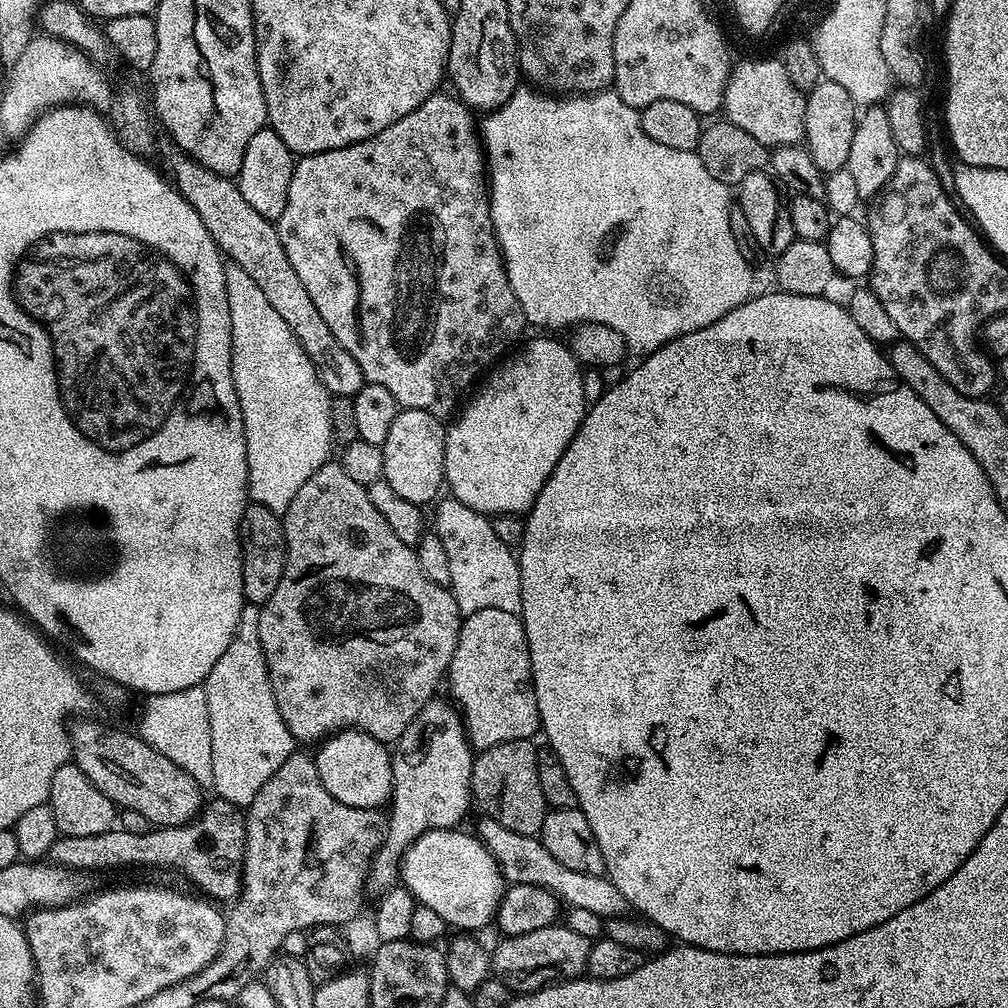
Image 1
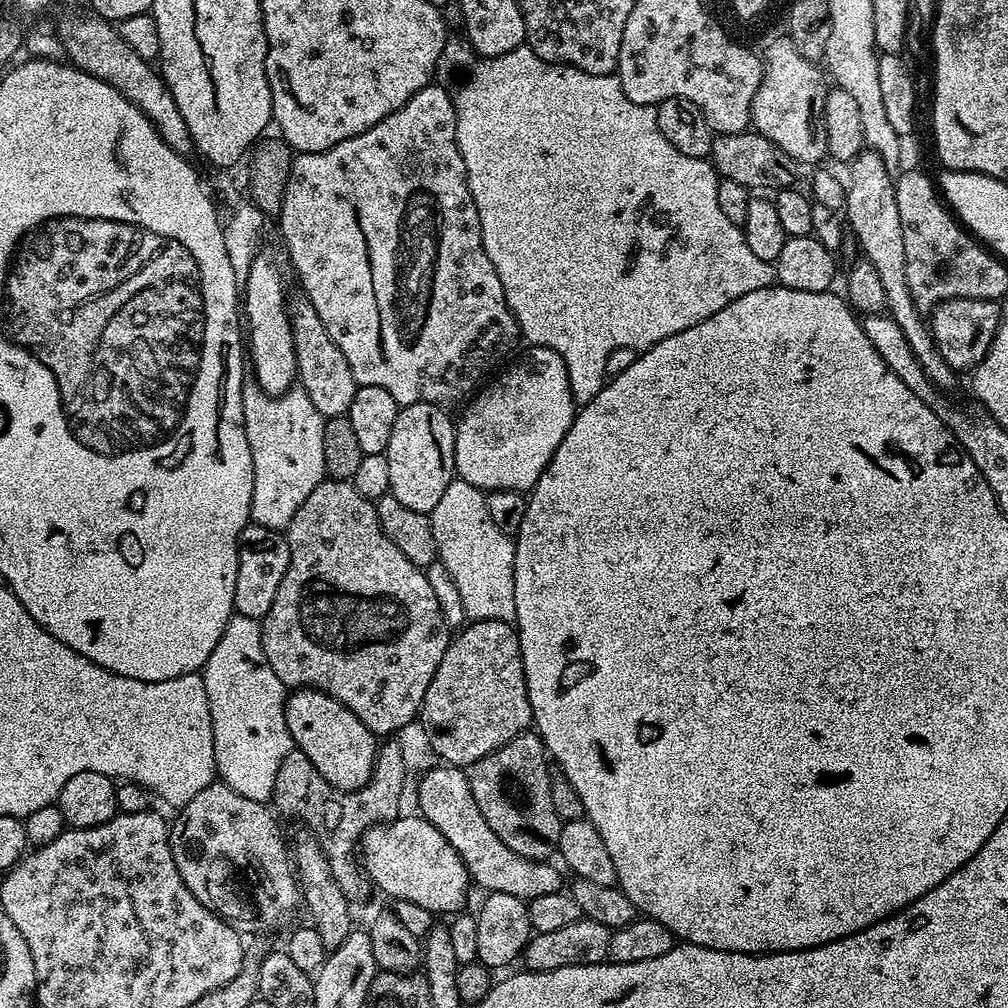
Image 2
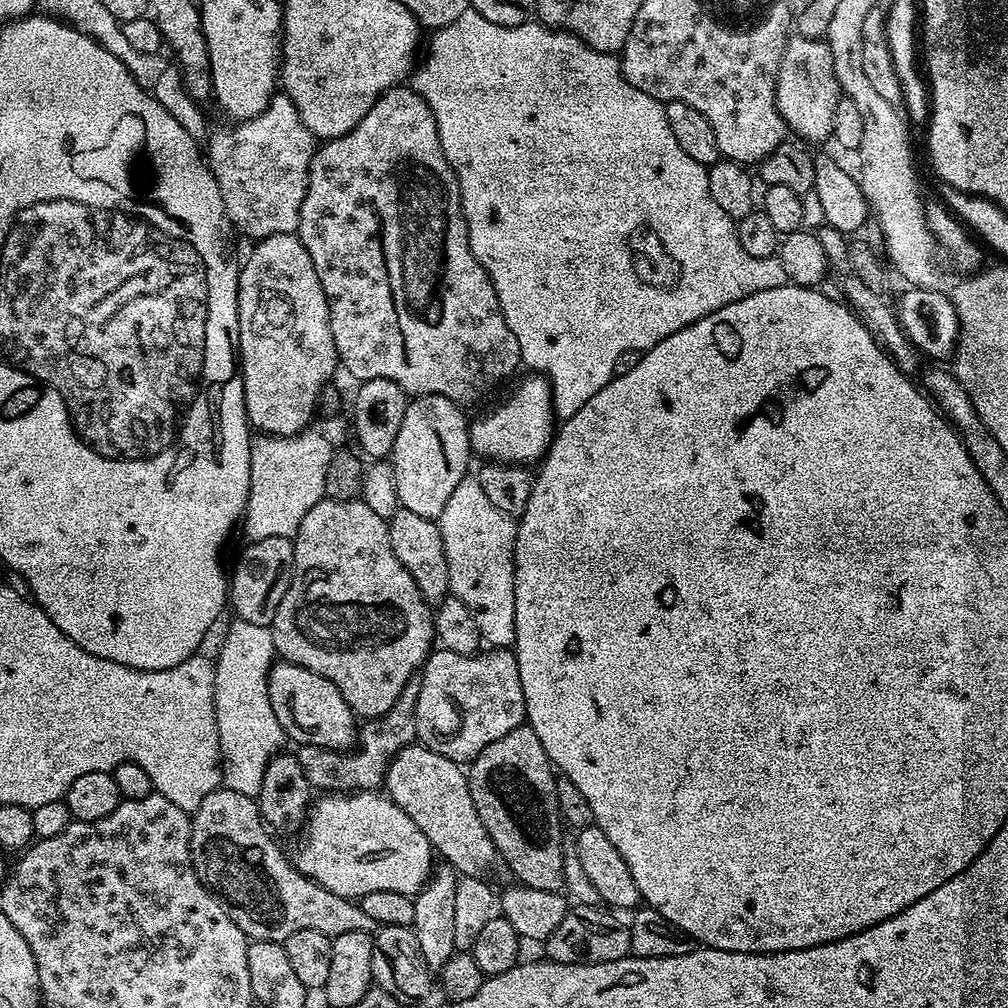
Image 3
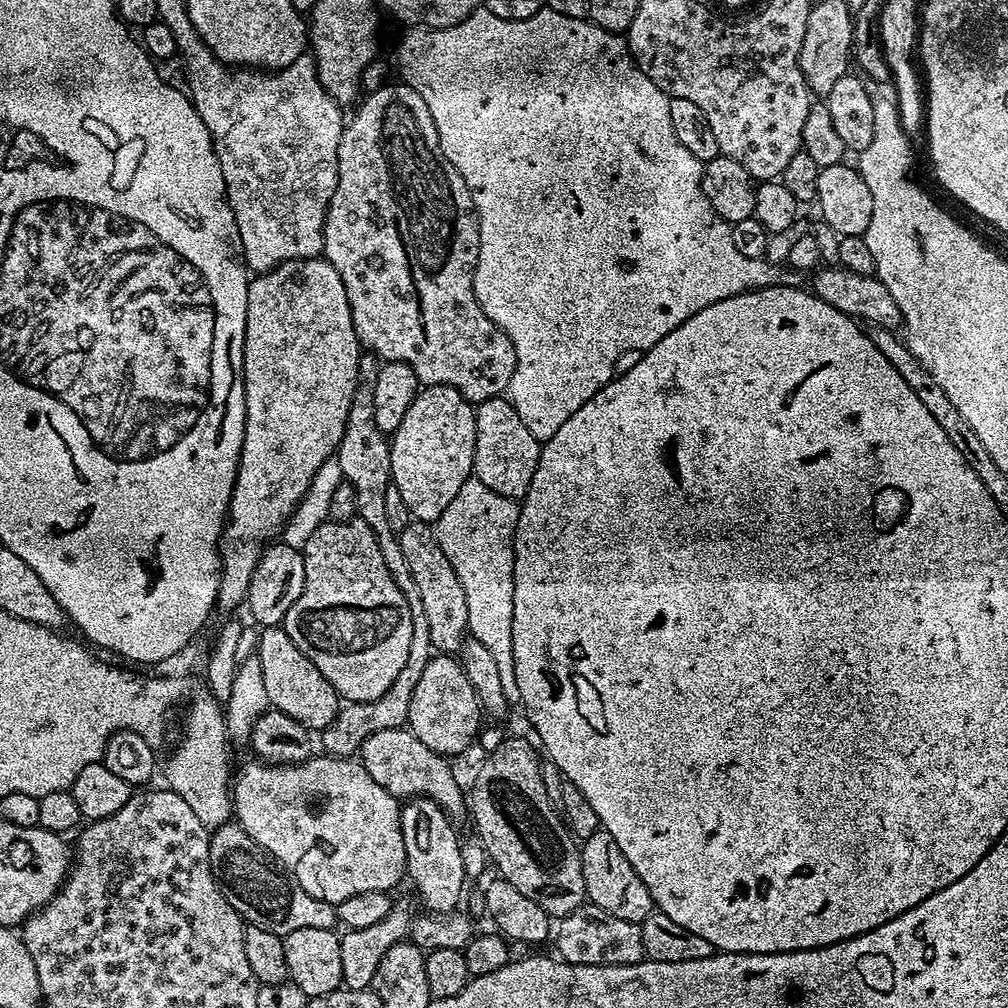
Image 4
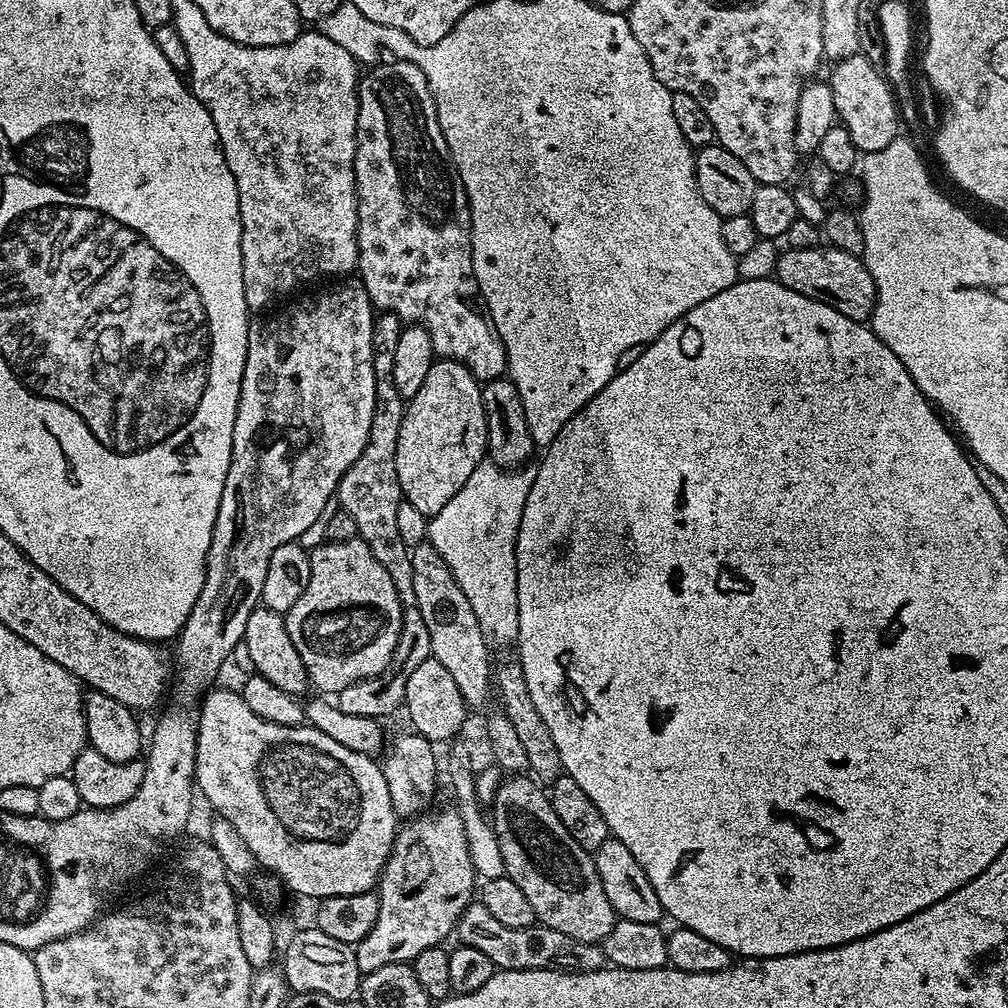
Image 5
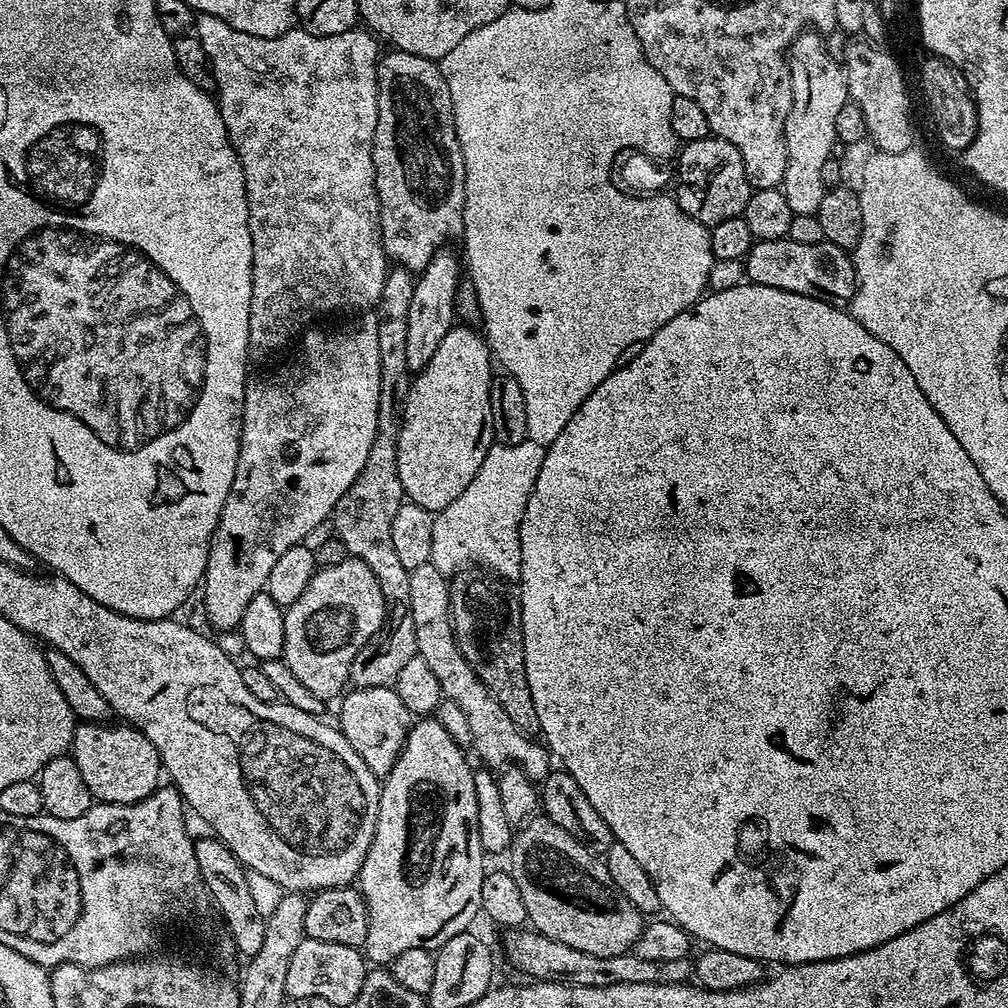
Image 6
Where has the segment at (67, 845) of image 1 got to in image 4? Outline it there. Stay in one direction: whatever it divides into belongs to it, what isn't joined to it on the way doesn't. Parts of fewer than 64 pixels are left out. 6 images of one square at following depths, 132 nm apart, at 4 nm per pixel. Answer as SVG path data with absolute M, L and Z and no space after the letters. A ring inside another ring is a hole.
M229 822L209 835L210 870L216 884L222 890L226 902L243 918L245 924L262 926L274 934L286 937L294 930L335 929L336 905L319 900L302 890L295 880L289 878L278 867L275 860L246 834L239 823Z

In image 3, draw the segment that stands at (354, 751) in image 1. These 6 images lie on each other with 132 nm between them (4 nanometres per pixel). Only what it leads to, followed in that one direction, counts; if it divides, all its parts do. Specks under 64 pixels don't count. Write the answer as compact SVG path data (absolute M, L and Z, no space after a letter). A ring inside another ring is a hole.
M280 660L273 663L268 675L268 693L270 694L270 706L274 706L274 718L278 718L285 737L289 741L296 740L297 745L322 746L335 752L351 749L357 743L358 717L356 713L352 711L346 698L342 698L342 694L338 694L338 686L334 686L334 682L322 678L322 674L314 674L314 670L306 670L306 666L291 664L288 660Z

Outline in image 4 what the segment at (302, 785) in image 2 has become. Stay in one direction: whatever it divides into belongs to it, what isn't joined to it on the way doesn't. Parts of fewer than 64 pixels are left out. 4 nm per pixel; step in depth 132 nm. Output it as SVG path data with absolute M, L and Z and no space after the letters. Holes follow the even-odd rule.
M365 351L358 362L358 386L354 390L354 402L350 404L350 414L346 414L346 430L342 434L340 444L336 447L334 459L342 466L344 483L354 488L357 502L356 515L365 520L374 530L378 538L378 546L382 550L382 559L398 582L398 590L406 598L412 615L412 637L410 638L410 658L406 658L406 666L402 666L398 678L394 678L394 686L382 694L382 698L374 698L374 702L348 702L340 709L340 713L320 733L320 744L329 756L352 758L360 751L360 747L378 730L387 728L403 728L408 723L410 710L410 694L414 694L414 686L418 686L418 678L422 670L426 670L426 662L432 659L434 649L430 642L430 625L426 622L426 614L422 611L422 597L418 595L418 586L414 586L414 578L410 574L410 566L406 566L406 557L402 554L397 533L393 532L390 522L386 520L386 490L392 487L392 471L390 470L389 437L378 430L378 422L374 422L374 386L378 383L378 370L382 361L375 352Z

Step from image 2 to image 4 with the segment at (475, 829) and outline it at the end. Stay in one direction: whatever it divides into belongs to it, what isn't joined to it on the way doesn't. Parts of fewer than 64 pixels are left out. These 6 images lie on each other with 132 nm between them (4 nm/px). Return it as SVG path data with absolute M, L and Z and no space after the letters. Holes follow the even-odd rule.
M407 727L387 728L378 730L366 738L364 745L360 747L358 759L364 765L365 770L386 790L397 798L415 798L425 796L435 802L450 818L465 815L466 792L460 789L456 776L445 757L440 756L430 746L418 742L418 738Z

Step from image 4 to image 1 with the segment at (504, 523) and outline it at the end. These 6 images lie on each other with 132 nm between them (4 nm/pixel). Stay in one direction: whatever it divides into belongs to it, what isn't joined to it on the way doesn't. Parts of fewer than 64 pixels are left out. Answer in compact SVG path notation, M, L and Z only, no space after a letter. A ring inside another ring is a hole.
M444 499L435 505L434 531L446 549L450 562L450 591L458 602L461 617L478 610L506 610L519 614L522 610L522 586L517 553L499 541L491 519L484 513L470 510L470 506L457 500Z

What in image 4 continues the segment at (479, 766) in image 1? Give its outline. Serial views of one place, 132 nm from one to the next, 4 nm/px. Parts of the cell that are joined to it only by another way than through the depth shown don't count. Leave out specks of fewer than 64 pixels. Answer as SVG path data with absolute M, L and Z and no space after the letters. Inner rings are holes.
M512 736L507 739L481 762L480 769L472 780L472 792L470 788L472 824L476 827L476 832L480 835L493 866L500 871L497 872L499 879L510 882L510 886L515 886L521 894L526 894L526 898L538 902L538 906L542 906L542 910L546 910L548 916L559 918L570 914L586 900L580 849L572 833L562 830L558 813L550 810L546 786L542 782L540 769L542 760L533 741L523 736Z

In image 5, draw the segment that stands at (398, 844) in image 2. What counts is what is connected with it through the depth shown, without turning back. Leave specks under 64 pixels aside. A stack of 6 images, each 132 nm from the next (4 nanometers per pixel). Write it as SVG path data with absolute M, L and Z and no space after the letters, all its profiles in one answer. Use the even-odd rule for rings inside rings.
M213 687L203 697L199 705L200 721L198 722L198 746L196 747L196 782L195 787L208 799L210 807L216 811L217 817L228 820L242 834L242 842L254 854L257 865L267 870L271 875L282 881L285 889L293 888L300 896L337 896L338 894L362 894L373 891L377 887L384 864L392 852L392 846L396 843L398 831L398 817L392 809L390 792L387 790L386 778L381 765L373 757L350 750L342 746L342 742L334 742L327 734L322 734L311 726L288 727L276 725L266 718L254 714L253 710L243 700L241 693L228 688Z

